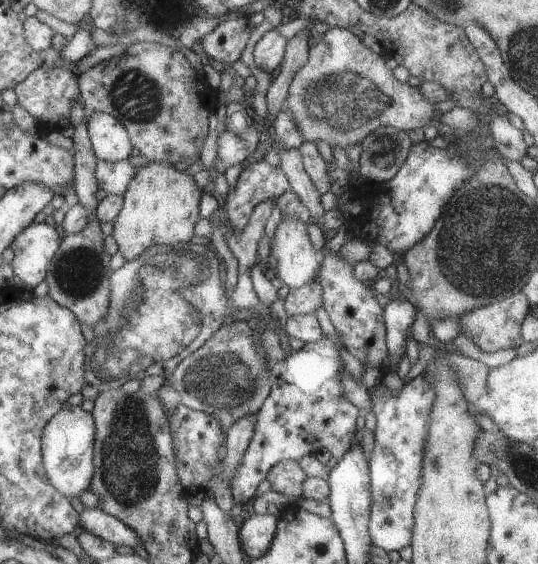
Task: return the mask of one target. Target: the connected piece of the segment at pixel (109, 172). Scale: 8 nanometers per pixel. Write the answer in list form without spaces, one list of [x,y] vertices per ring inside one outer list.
[[[128,159],[118,162],[98,160],[95,175],[99,189],[107,194],[123,196],[136,170]]]

